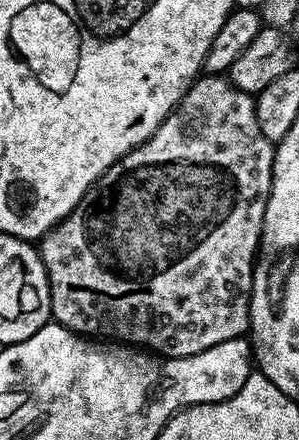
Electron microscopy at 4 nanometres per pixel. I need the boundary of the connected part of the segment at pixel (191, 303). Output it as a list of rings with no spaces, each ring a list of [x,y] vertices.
[[[200,76],[195,79],[186,96],[180,100],[171,115],[153,132],[147,142],[133,148],[121,160],[117,160],[85,196],[54,228],[38,243],[37,249],[45,264],[51,289],[51,316],[60,326],[69,328],[74,334],[98,336],[103,340],[118,340],[123,344],[134,344],[146,348],[164,358],[184,358],[213,344],[244,337],[251,324],[251,289],[255,260],[259,252],[259,241],[265,220],[265,204],[269,204],[269,192],[273,180],[273,156],[275,147],[266,138],[257,120],[256,99],[241,92],[223,76]]]

